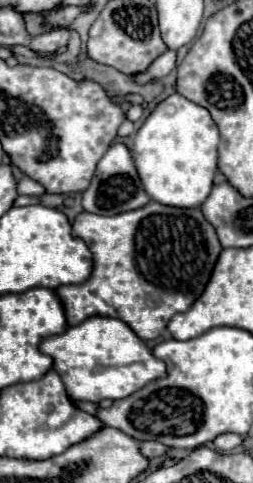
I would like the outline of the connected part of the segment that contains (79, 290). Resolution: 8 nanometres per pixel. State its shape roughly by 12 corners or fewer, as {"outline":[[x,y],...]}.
{"outline":[[201,209],[83,211],[67,323],[119,317],[145,341],[201,297],[221,253]]}

